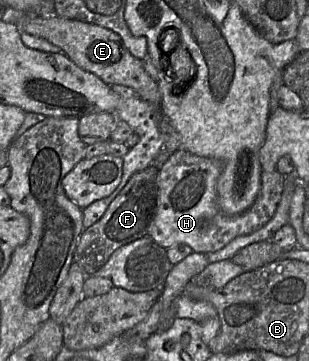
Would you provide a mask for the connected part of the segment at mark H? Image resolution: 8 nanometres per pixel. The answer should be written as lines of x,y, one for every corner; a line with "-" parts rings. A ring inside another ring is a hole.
181,148
169,156
168,160
158,169
157,200
148,228
148,235
158,245
168,249
176,244
187,244
193,252
209,254
221,250
238,236
248,235
259,230
272,219
281,199
285,176
277,171
262,171
260,191
252,206
241,214
227,215
222,212
217,201
217,181
221,171
220,162
197,156

